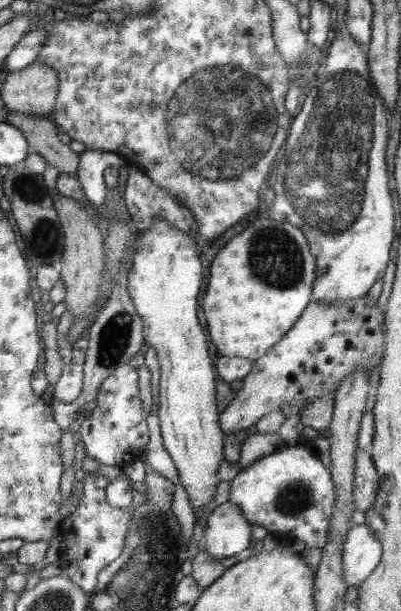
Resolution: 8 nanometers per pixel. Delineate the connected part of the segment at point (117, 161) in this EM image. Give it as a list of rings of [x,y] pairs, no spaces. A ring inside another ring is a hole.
[[[88,149],[80,154],[79,179],[85,187],[87,199],[96,207],[101,208],[103,197],[107,193],[103,181],[103,171],[107,167],[124,167],[126,160],[113,152],[101,152]]]

